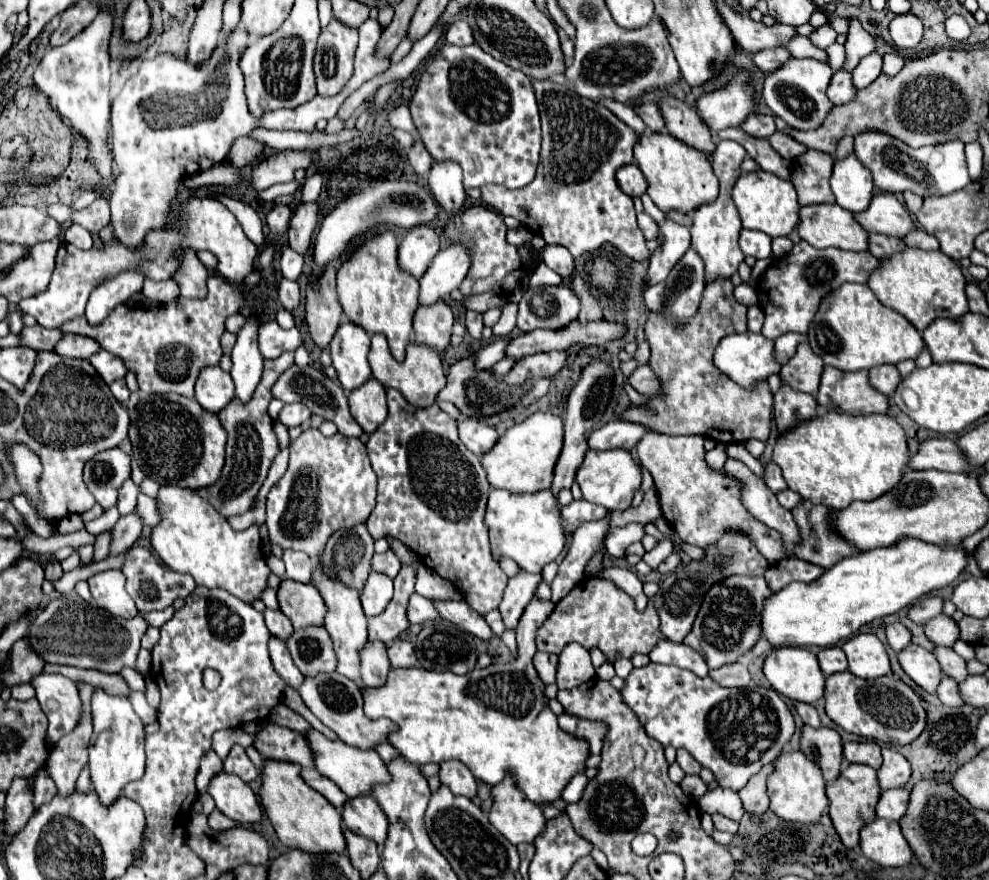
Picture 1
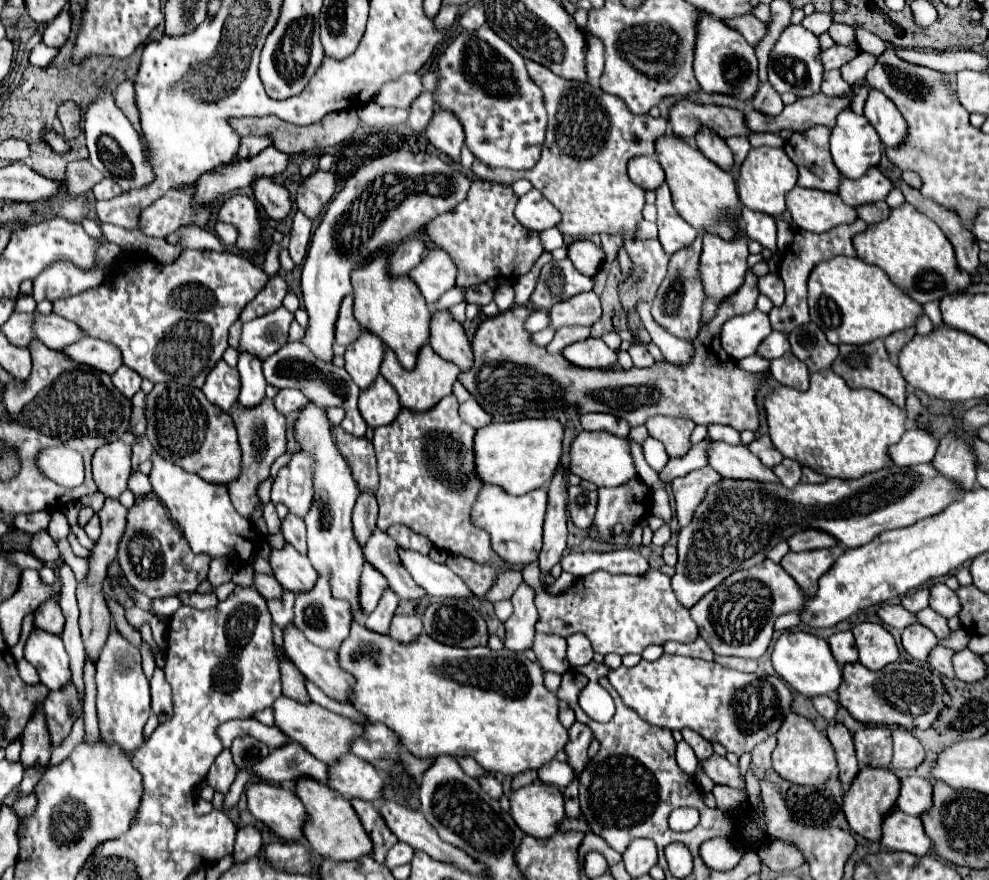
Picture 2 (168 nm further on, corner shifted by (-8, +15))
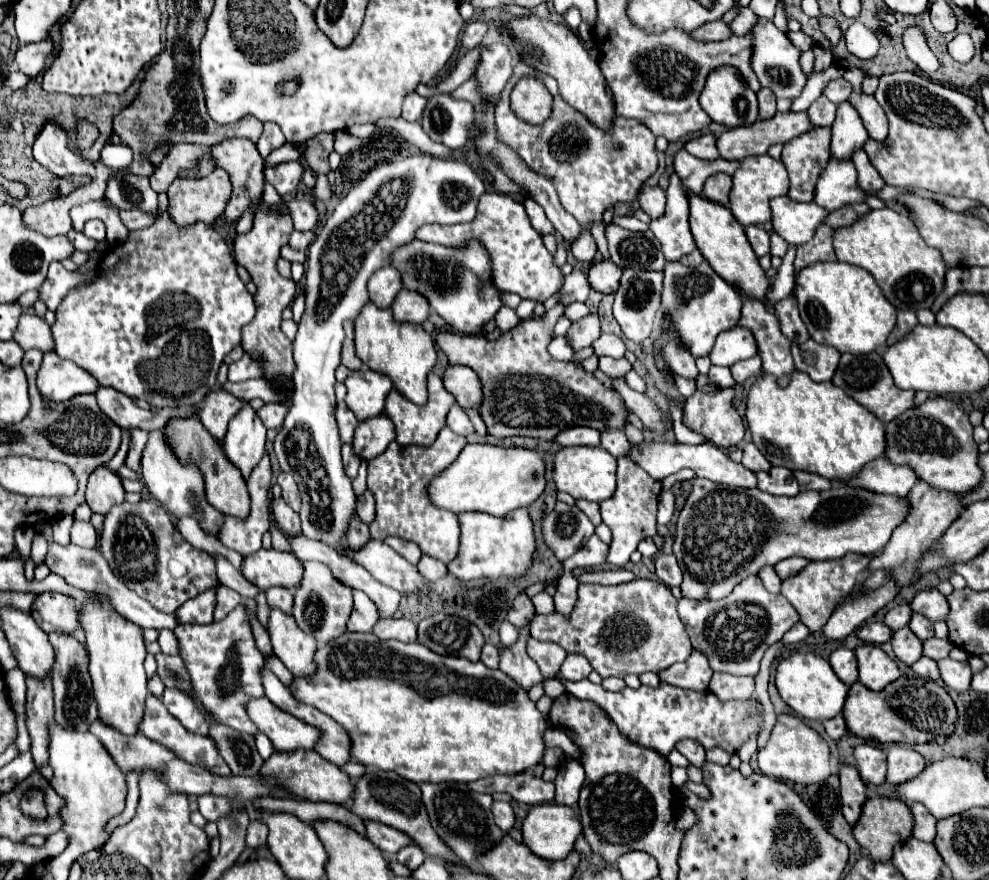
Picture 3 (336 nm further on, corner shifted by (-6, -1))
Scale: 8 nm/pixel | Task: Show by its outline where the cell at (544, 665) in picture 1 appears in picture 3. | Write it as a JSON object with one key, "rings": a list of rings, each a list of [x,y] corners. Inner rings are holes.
{"rings":[[[534,638],[528,640],[528,656],[538,664],[546,680],[554,678],[560,672],[562,662],[566,660],[566,652],[560,646],[552,642],[538,642]]]}

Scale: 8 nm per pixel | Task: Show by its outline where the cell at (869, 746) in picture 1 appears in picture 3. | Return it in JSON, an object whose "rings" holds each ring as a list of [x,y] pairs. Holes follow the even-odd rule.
{"rings":[[[860,744],[854,748],[854,758],[864,782],[882,784],[886,780],[886,752],[882,748]]]}

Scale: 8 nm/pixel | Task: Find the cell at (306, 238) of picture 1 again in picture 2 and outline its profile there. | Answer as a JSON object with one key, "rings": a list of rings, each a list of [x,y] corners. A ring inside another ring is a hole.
{"rings":[[[314,170],[300,184],[296,194],[296,204],[308,218],[316,218],[322,212],[322,208],[330,202],[334,190],[336,190],[334,174],[324,170]]]}

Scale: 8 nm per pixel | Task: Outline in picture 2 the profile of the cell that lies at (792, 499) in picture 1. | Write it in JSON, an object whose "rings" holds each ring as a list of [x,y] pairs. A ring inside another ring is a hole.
{"rings":[[[784,458],[780,464],[776,464],[774,468],[774,474],[776,478],[780,480],[782,486],[786,488],[794,488],[798,482],[800,482],[800,464],[796,460],[790,460],[790,458]]]}

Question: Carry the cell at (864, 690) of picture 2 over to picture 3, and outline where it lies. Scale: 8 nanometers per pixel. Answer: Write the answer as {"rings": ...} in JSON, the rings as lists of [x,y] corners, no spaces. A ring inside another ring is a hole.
{"rings":[[[898,678],[890,682],[884,690],[874,692],[864,688],[864,684],[854,682],[846,696],[844,720],[854,736],[876,740],[882,744],[922,744],[932,742],[938,734],[952,734],[956,722],[956,706],[948,692],[932,680],[922,678]]]}

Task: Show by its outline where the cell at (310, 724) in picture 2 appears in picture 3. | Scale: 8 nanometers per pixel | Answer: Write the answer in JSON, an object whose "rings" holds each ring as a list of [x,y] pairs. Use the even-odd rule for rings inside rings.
{"rings":[[[268,698],[250,700],[248,716],[258,726],[262,734],[266,734],[278,752],[294,752],[294,750],[314,750],[322,732],[310,724],[304,724],[296,716],[276,708]]]}

